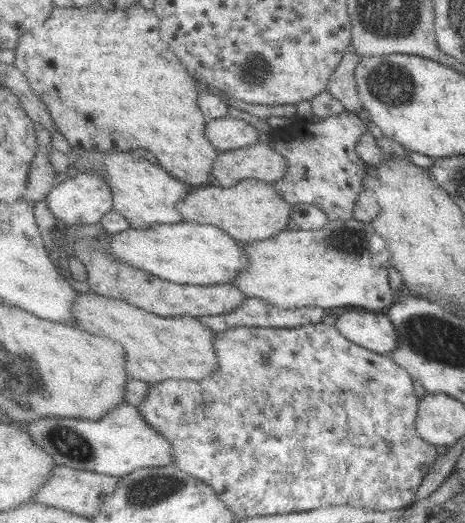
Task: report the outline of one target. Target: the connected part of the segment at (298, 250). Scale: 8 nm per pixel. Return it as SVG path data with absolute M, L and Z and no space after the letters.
M356 218L328 220L320 229L285 229L274 237L244 243L250 267L233 279L248 298L265 299L278 307L362 307L378 312L391 307L400 293L390 287L390 267L395 267L389 243L372 223Z

